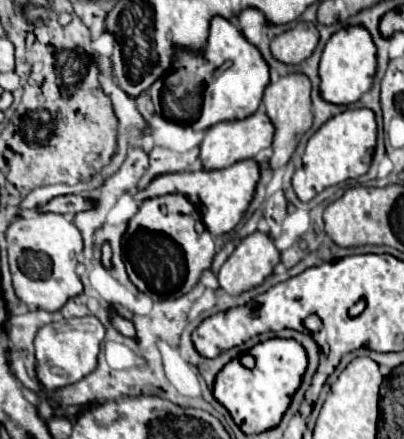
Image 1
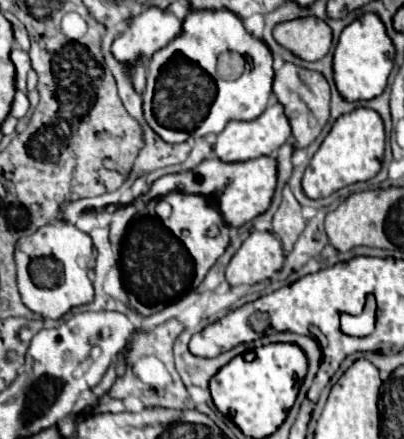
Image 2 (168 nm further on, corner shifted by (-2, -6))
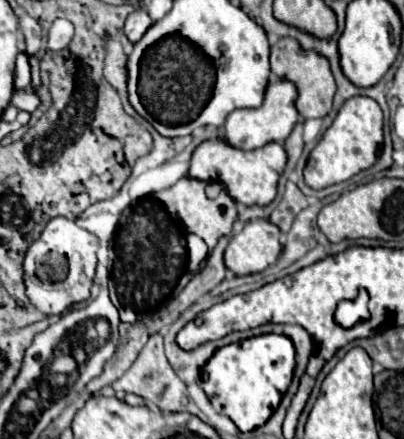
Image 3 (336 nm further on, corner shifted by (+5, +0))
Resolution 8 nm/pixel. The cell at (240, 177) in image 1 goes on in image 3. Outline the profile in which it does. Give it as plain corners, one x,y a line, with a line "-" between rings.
224,138
206,140
192,154
190,176
198,180
206,180
206,182
212,182
212,180
220,182
236,202
242,202
248,206
252,204
264,206
276,198
278,178
284,172
286,162
288,162
288,154
284,146
278,142
270,142
262,148
246,152
246,150
238,150
232,144
224,142

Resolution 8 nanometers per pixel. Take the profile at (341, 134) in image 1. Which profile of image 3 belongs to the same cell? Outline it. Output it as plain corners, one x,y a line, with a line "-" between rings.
366,96
348,98
348,102
344,102
338,116
334,118
332,126
324,132
322,140
310,152
310,158
304,170
306,184
310,188
320,190
332,184
340,184
350,176
358,174
360,170
370,168
378,160
378,154
382,148
382,140
384,140
382,126
384,126
382,110
372,98
366,98

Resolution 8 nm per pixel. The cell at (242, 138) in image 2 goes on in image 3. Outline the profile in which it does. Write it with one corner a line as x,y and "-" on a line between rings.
276,78
270,82
268,90
266,90
266,98
264,104
256,110
244,108
244,110
234,110
224,124
224,138
242,150
254,150
260,148
268,142
284,142
288,138
288,134
292,132
292,128
298,122
298,110
296,110
296,86
292,86
292,82
288,82
286,78

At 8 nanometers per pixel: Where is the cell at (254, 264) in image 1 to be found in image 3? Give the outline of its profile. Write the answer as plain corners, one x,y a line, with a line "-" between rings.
252,220
230,238
224,260
234,274
264,272
282,252
280,228
268,220

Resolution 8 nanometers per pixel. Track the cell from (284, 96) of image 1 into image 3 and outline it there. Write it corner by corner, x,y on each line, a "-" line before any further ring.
286,36
286,38
280,38
274,44
274,52
270,54
270,66
272,66
276,76
288,78
298,86
296,108
306,120
326,116
332,110
332,100
334,100
334,94
336,94
336,82
332,78
328,58
316,54
314,50
308,50
308,52
300,50
300,44
294,38

